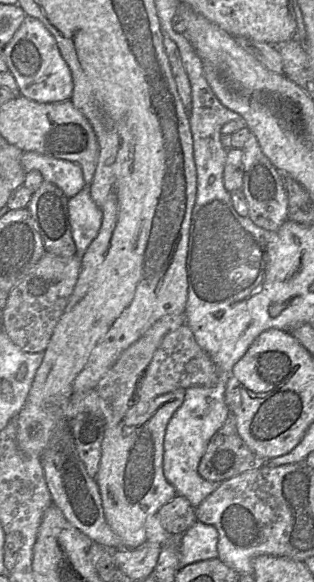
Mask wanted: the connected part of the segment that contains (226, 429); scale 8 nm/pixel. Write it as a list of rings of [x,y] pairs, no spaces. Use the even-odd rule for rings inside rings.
[[[229,412],[226,422],[210,440],[198,466],[199,474],[212,482],[223,482],[241,473],[262,468],[269,459],[256,455],[240,437],[235,416]]]

